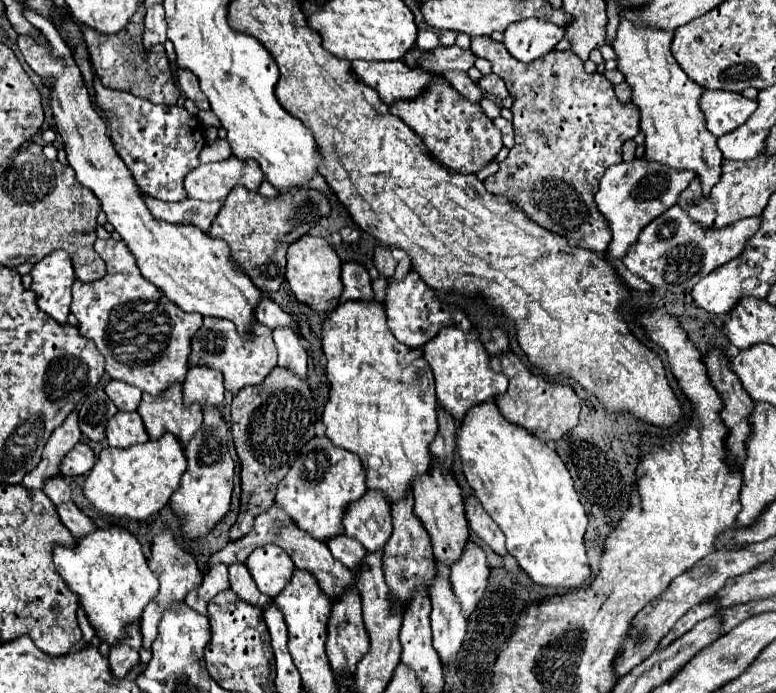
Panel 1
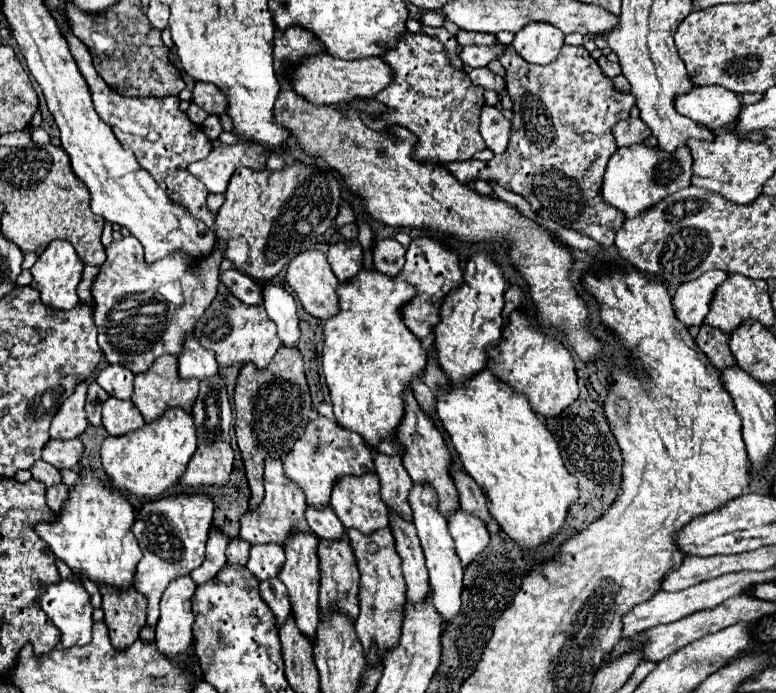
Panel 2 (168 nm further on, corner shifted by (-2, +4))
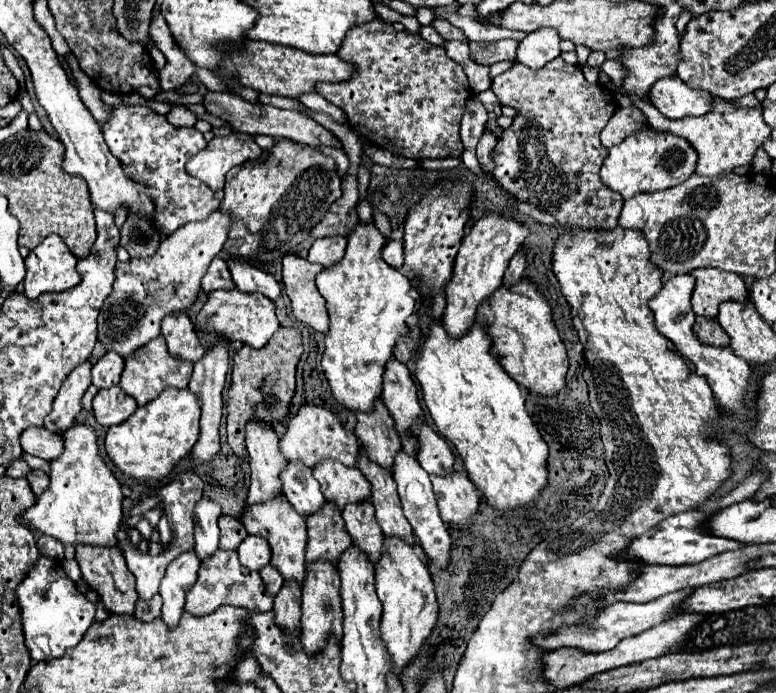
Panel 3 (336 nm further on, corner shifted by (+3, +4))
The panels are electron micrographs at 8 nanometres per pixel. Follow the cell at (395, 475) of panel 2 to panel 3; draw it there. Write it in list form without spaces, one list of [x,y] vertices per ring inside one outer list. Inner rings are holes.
[[[381,398],[373,402],[373,412],[357,412],[355,434],[361,438],[369,460],[391,470],[393,456],[401,450],[401,438]]]

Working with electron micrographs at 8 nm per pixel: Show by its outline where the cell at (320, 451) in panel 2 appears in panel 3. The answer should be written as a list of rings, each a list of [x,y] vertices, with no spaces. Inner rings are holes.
[[[303,404],[295,416],[291,416],[287,430],[279,442],[281,452],[285,454],[287,460],[303,460],[307,466],[317,464],[319,460],[331,458],[331,460],[339,460],[345,466],[355,466],[357,462],[357,436],[353,432],[347,432],[337,414],[323,408],[323,406],[315,406],[315,404]]]

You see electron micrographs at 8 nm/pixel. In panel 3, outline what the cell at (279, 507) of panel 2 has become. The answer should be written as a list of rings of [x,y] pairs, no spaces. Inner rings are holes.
[[[251,418],[245,426],[245,446],[251,464],[251,488],[247,506],[261,504],[273,496],[279,496],[279,472],[281,468],[285,468],[287,460],[279,450],[279,438],[273,428],[261,424],[261,420],[257,418]]]

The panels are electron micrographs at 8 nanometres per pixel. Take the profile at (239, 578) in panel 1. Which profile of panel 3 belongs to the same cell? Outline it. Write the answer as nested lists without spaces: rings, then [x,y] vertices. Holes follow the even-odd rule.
[[[225,514],[219,518],[219,530],[221,530],[219,548],[225,548],[225,550],[235,550],[241,544],[241,540],[247,536],[245,526],[237,518],[231,518]]]

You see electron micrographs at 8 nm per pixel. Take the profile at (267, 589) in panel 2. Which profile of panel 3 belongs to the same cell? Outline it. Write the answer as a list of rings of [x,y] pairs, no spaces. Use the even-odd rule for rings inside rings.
[[[267,564],[265,568],[259,570],[259,574],[261,574],[261,578],[263,578],[265,586],[267,586],[267,592],[269,592],[271,596],[275,596],[275,594],[279,592],[279,588],[281,588],[281,582],[283,582],[281,572],[277,572],[277,568],[273,568],[271,564]]]

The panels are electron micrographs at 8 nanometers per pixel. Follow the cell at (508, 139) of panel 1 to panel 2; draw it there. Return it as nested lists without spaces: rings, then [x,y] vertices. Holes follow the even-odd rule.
[[[484,106],[480,114],[480,132],[486,140],[486,146],[494,154],[502,154],[508,148],[510,134],[512,134],[512,122],[502,116],[500,110],[492,106]]]

